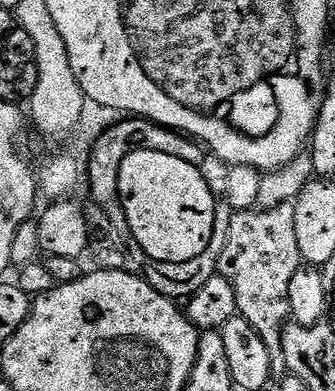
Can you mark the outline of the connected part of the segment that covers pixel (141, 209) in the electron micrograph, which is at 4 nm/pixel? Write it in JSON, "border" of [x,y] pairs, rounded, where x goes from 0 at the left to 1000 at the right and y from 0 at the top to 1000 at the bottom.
{"border":[[[409,384],[361,414],[352,453],[352,529],[373,547],[391,604],[445,660],[469,670],[558,670],[624,629],[648,565],[648,501],[627,491],[588,430],[516,404],[516,394]]]}

